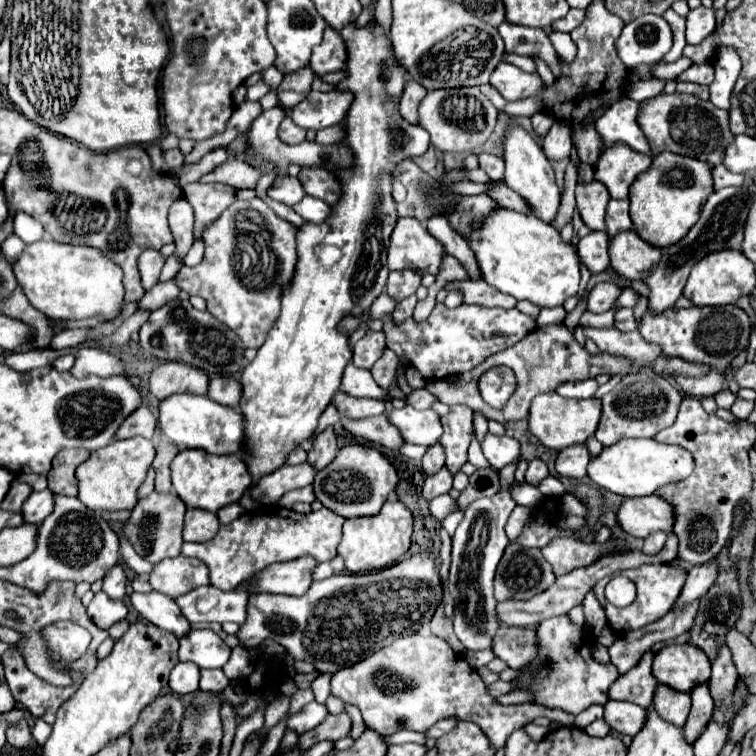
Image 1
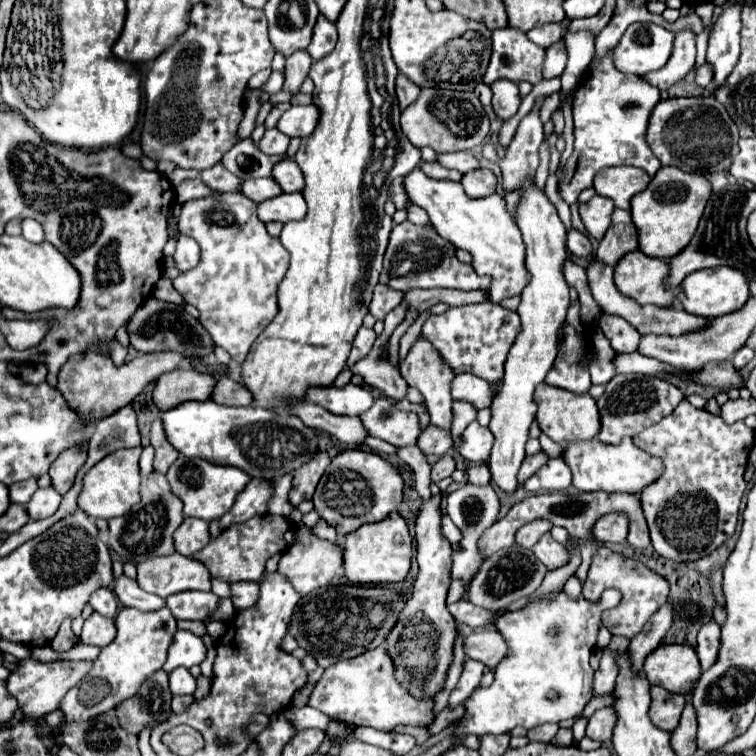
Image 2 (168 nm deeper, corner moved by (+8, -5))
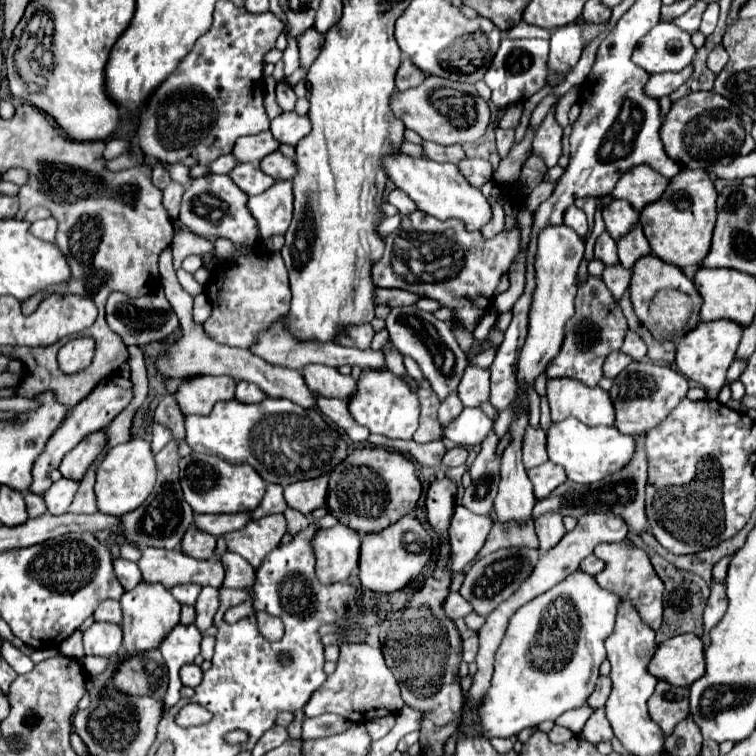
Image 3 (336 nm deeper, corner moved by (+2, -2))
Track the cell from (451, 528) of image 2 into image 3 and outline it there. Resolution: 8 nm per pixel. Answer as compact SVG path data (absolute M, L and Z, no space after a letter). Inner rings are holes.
M456 506L452 524L450 524L450 552L452 552L452 572L460 572L466 562L470 562L486 542L486 536L492 528L490 516L478 516Z

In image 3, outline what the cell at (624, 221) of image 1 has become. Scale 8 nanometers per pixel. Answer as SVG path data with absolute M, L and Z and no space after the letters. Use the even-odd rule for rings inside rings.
M634 226L634 230L630 230L630 234L624 234L618 240L618 258L626 270L630 270L634 266L634 262L646 254L650 254L650 246L642 232L642 226Z

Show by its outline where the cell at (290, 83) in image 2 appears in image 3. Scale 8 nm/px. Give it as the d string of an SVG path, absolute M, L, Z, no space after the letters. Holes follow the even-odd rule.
M314 28L306 30L306 32L298 38L300 64L302 64L304 70L308 70L308 68L314 64L314 60L318 58L320 48L322 48L322 38L324 38L324 36L322 36L318 30L314 30Z

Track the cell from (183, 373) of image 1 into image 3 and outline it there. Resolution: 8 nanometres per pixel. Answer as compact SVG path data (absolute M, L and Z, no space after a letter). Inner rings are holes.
M194 376L186 378L174 396L182 414L208 414L218 400L232 400L234 388L236 380L230 376Z

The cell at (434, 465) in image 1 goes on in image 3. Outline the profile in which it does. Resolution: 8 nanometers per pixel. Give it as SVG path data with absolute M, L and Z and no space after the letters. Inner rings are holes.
M452 392L440 406L438 410L438 422L442 428L446 428L450 424L450 420L454 420L458 414L462 412L462 402L458 400L458 394Z

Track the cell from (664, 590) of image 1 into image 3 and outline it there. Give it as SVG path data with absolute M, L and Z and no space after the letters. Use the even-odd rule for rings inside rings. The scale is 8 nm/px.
M622 540L622 542L616 542L616 544L598 544L594 554L596 558L600 558L606 566L600 574L596 574L596 582L618 594L622 600L630 600L630 604L638 610L642 622L646 622L646 626L650 626L652 630L658 630L660 624L662 624L662 612L664 612L664 582L658 578L658 574L654 572L648 556L644 550L632 546L624 546L624 544L630 544L628 540Z

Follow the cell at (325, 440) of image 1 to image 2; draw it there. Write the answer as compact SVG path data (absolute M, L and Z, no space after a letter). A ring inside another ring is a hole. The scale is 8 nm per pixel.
M320 451L312 461L308 461L308 465L304 465L304 469L298 469L294 473L292 479L292 489L288 493L288 501L298 507L302 501L312 499L316 485L320 481L320 477L324 475L326 467L330 465L330 457L326 451Z

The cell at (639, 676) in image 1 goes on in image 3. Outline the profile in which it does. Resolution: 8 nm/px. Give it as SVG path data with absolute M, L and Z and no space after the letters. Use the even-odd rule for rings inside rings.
M584 704L584 706L576 708L576 710L568 710L566 714L562 714L562 716L556 720L556 724L558 724L558 726L564 726L564 728L570 728L574 734L578 734L578 732L582 730L582 726L586 724L586 720L590 718L592 712L594 712L594 710L590 710L590 706Z

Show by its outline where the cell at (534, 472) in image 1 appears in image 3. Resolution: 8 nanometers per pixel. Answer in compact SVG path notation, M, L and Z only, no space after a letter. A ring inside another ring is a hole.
M528 426L526 436L524 436L522 454L524 454L524 468L526 470L548 462L548 454L546 454L546 432L542 428Z

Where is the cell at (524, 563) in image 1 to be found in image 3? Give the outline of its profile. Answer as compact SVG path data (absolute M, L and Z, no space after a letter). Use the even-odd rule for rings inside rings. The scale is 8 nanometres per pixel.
M512 546L512 548L500 548L484 558L480 558L472 570L466 574L464 584L460 588L460 594L474 606L476 614L490 614L490 610L496 610L518 586L524 582L524 578L530 576L530 570L534 570L534 564L538 564L538 550L524 548L524 546Z

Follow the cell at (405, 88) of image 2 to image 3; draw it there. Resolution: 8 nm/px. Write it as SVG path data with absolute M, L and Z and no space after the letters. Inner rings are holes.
M404 60L398 74L396 74L396 88L402 90L410 90L414 86L420 86L424 82L424 72L418 70L410 60Z

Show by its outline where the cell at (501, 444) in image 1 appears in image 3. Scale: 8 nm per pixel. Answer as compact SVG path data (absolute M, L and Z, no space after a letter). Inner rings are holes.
M464 408L462 414L452 420L444 432L456 446L480 446L490 432L490 418L480 408Z

